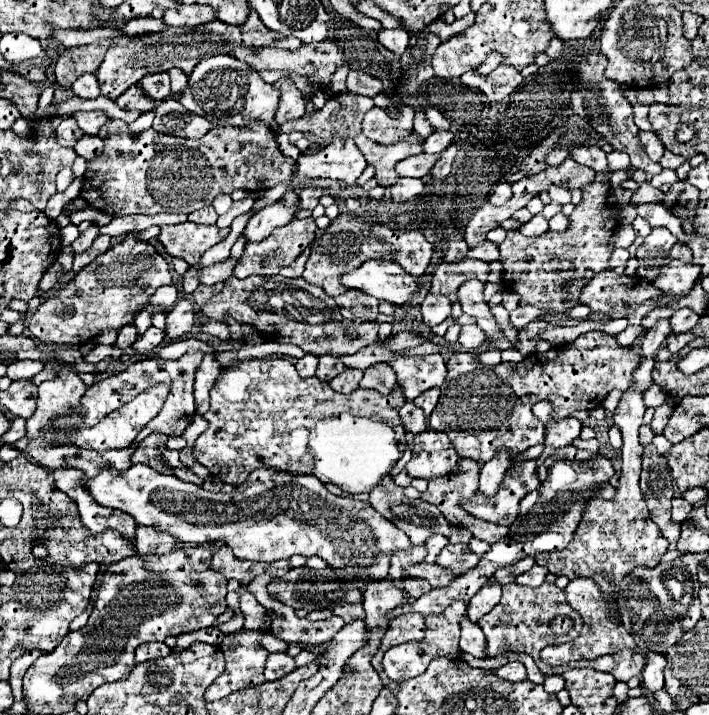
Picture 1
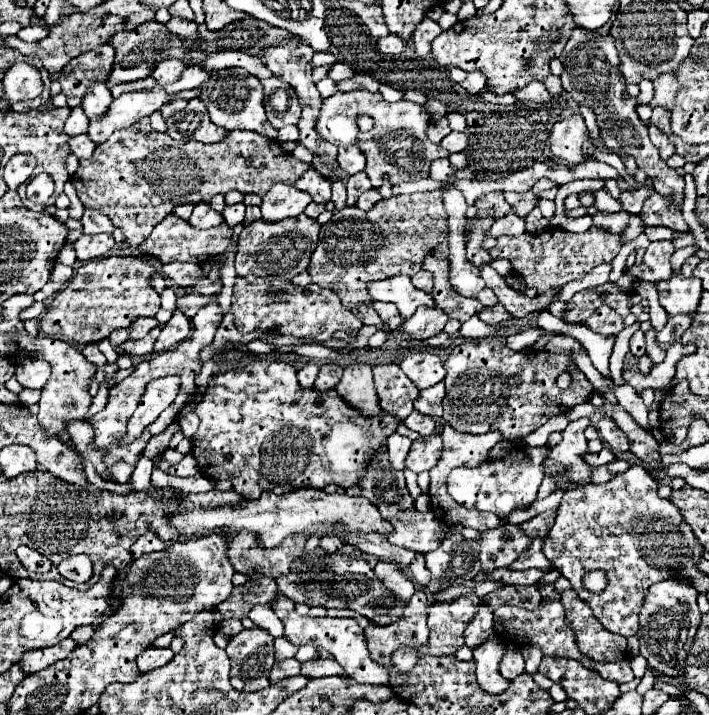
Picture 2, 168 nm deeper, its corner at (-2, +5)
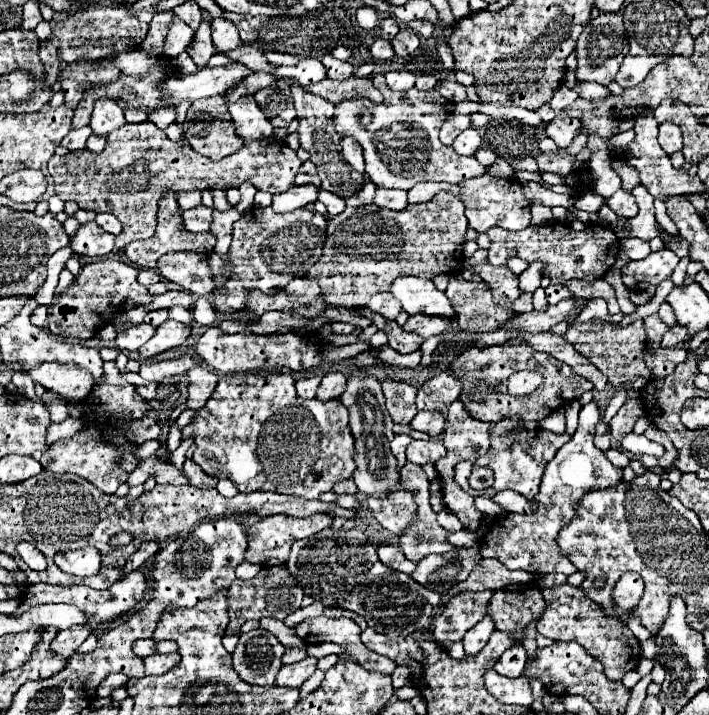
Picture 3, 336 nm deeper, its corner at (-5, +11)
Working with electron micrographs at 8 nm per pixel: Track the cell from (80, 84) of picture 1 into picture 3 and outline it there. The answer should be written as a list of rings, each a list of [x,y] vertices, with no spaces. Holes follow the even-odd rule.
[[[108,97],[96,101],[94,113],[92,113],[92,119],[90,119],[90,127],[92,127],[94,135],[108,137],[108,133],[116,131],[124,123],[126,123],[124,111],[120,111],[116,101],[112,101]]]

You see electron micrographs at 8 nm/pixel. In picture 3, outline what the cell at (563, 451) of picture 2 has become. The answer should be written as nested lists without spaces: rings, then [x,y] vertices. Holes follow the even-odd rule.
[[[592,401],[580,409],[578,429],[572,435],[572,441],[568,441],[548,463],[540,491],[534,497],[536,511],[532,515],[518,515],[508,513],[506,517],[494,519],[482,541],[480,541],[480,555],[482,557],[494,557],[502,561],[508,569],[522,569],[532,575],[546,575],[546,573],[564,573],[572,575],[578,569],[568,561],[564,553],[560,553],[560,547],[556,545],[558,531],[576,517],[576,505],[580,503],[580,497],[590,491],[602,491],[608,487],[614,487],[622,481],[622,469],[614,467],[606,455],[594,447],[592,439],[596,435],[596,423],[600,421],[600,409]]]

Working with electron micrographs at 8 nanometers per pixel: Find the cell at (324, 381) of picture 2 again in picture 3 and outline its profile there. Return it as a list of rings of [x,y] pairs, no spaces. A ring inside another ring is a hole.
[[[326,373],[316,397],[322,401],[330,401],[330,399],[340,399],[340,395],[344,393],[344,385],[346,385],[346,377],[342,373]]]

